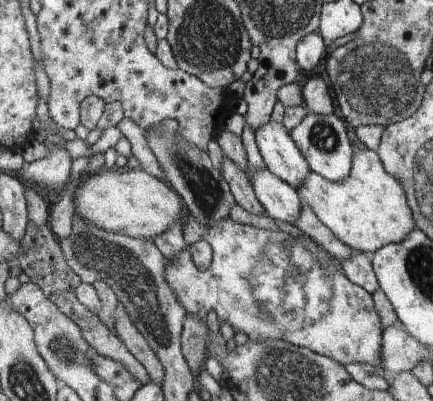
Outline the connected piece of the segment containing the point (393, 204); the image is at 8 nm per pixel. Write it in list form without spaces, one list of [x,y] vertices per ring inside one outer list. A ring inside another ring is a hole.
[[[369,148],[358,152],[355,151],[352,168],[346,180],[332,182],[311,171],[308,178],[296,192],[301,201],[309,205],[316,213],[321,223],[326,225],[337,236],[339,241],[346,243],[353,250],[372,254],[384,245],[403,241],[405,236],[416,227],[416,221],[411,208],[408,206],[402,183],[399,183],[396,177],[386,172],[378,153]]]

